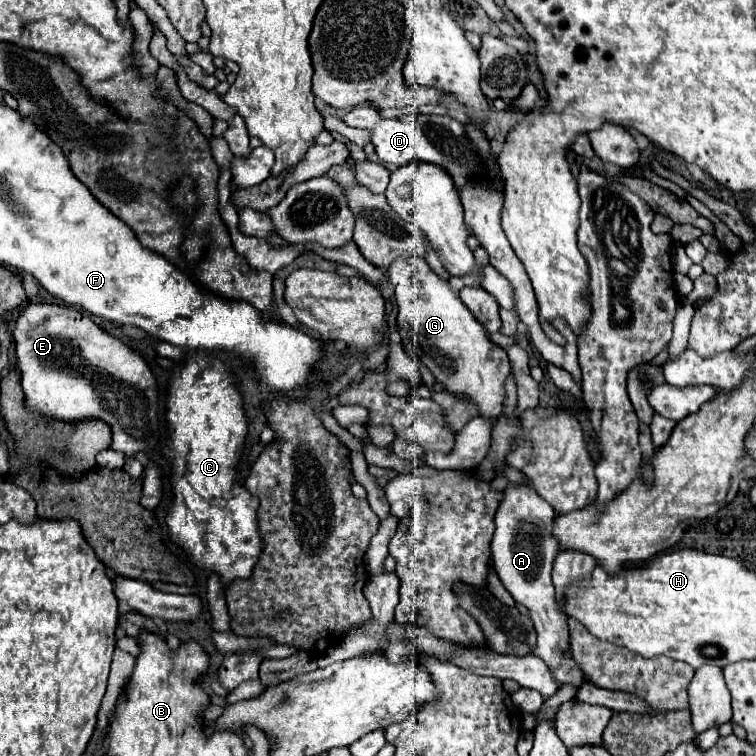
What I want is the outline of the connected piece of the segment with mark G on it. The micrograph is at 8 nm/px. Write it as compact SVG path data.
M398 259L388 269L388 275L396 287L396 303L400 309L398 331L406 353L424 363L434 375L434 381L448 393L476 403L478 417L494 425L502 415L504 383L510 373L506 351L488 339L486 329L476 323L460 297L450 289L448 281L436 277L424 259Z

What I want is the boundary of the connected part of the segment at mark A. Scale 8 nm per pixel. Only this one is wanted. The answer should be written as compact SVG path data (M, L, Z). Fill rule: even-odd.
M510 485L496 513L496 531L490 547L492 547L494 571L498 573L500 581L510 591L514 601L526 605L530 611L530 617L538 633L538 647L534 655L546 661L558 685L574 685L580 689L586 683L586 677L582 669L576 667L576 661L570 655L568 617L562 613L560 605L556 605L554 585L550 579L552 561L560 547L556 545L556 537L552 537L554 519L556 519L554 509L532 487Z

